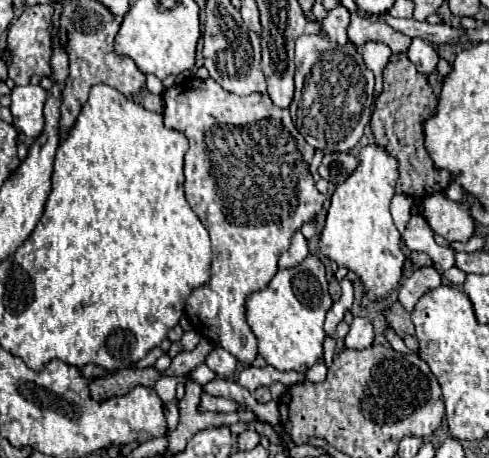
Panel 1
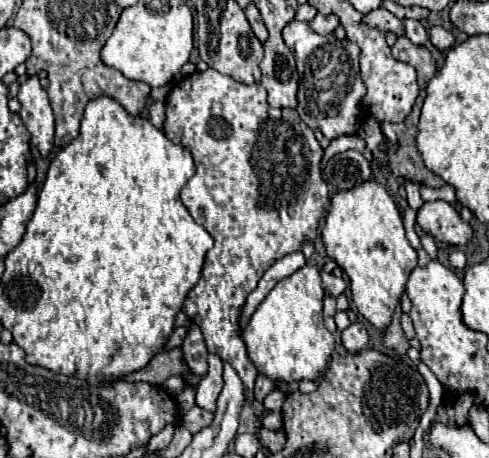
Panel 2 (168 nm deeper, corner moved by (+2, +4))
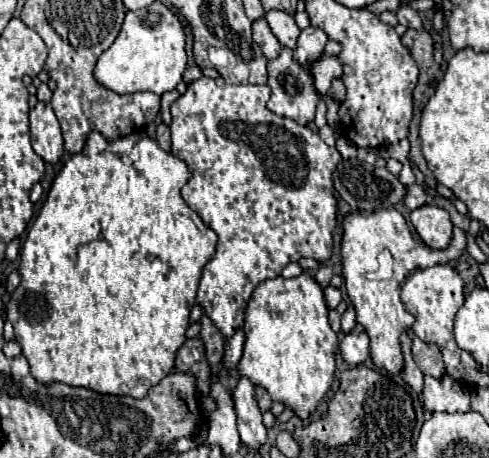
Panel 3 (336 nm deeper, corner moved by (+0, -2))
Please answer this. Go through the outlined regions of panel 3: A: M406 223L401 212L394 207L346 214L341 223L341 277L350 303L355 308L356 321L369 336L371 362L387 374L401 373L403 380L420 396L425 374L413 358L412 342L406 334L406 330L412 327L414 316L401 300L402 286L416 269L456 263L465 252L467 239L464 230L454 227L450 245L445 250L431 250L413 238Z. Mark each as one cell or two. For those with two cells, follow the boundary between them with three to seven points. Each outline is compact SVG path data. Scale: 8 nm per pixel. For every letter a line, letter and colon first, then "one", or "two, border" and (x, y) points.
A: two, border (405, 330), (398, 337), (403, 360), (401, 372)

